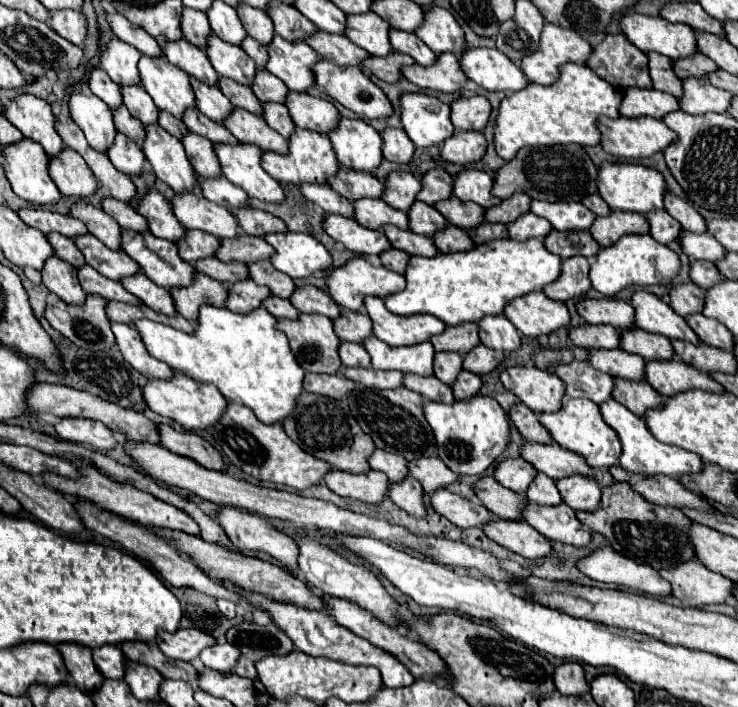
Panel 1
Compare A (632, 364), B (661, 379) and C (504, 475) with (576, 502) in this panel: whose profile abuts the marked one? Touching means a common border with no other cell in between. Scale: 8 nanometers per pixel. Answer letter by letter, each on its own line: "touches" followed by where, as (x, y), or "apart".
A: apart
B: apart
C: apart

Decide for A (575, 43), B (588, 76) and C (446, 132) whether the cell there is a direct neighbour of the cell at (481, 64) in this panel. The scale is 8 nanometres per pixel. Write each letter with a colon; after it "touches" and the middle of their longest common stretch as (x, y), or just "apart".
A: touches (523, 73)
B: touches (519, 90)
C: apart

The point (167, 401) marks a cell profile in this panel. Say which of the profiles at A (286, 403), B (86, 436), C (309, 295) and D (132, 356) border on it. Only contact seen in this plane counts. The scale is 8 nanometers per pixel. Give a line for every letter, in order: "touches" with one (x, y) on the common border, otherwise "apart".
A: touches (204, 383)
B: apart
C: apart
D: touches (163, 378)

